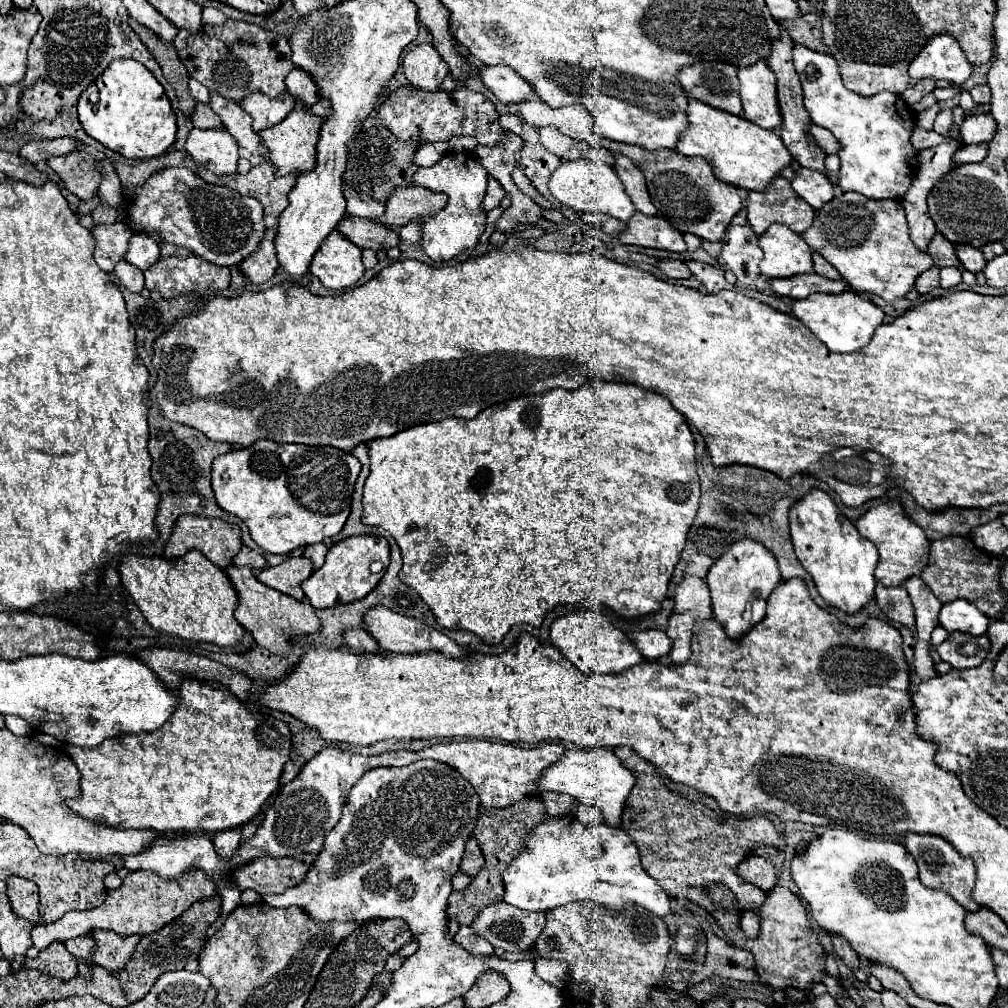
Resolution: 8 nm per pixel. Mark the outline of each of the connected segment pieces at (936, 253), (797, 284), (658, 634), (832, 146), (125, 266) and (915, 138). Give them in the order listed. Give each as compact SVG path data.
M936 234L934 240L928 246L928 254L934 260L934 266L944 268L944 266L958 266L960 260L956 258L956 248L950 244L942 234Z
M800 274L792 278L780 278L780 280L770 280L772 290L778 296L788 296L788 298L806 298L812 292L826 292L826 294L840 294L848 288L844 280L828 280L818 274Z
M644 630L644 632L630 632L630 642L640 650L644 660L656 662L658 658L670 654L672 640L662 630Z
M810 122L810 134L814 136L814 140L820 144L820 148L826 152L826 154L836 154L840 150L840 144L838 140L824 128L816 126L814 122Z
M120 260L114 268L114 276L118 278L118 282L132 290L132 292L140 292L144 288L144 276L142 276L142 270L138 270L136 266L128 264L126 260Z
M916 126L916 130L912 132L912 146L920 152L924 148L930 148L930 146L936 146L936 144L942 144L942 142L948 142L950 136L948 134L936 134L932 130L924 130L920 126Z

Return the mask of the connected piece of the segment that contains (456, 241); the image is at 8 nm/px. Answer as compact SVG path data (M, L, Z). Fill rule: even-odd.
M446 154L440 162L428 168L420 168L414 176L418 186L430 188L432 192L446 192L448 204L436 216L426 218L422 222L424 238L422 250L436 262L452 260L464 248L474 248L482 232L486 230L486 214L482 212L482 198L486 194L486 178L488 172L472 154Z

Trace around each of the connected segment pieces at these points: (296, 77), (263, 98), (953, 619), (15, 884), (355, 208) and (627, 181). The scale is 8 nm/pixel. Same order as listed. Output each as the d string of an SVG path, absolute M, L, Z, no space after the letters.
M292 70L286 76L286 86L294 98L298 98L306 108L316 104L320 100L320 94L316 94L316 84L312 84L312 78L304 74L304 70Z
M252 94L244 98L240 106L254 118L254 130L260 132L282 122L294 110L294 98L286 96L282 100L272 100L266 94Z
M954 600L952 604L944 604L940 610L940 626L948 632L968 632L974 636L986 634L990 626L990 618L982 614L968 600Z
M20 876L8 878L6 894L16 916L30 920L34 924L40 924L40 910L38 910L40 900L38 900L36 884L32 880L26 880Z
M344 186L344 196L348 202L348 214L350 216L358 216L358 218L368 218L372 222L376 222L376 218L380 218L380 214L384 214L384 204L368 198L366 194L354 192L352 188Z
M612 152L612 156L614 156L614 160L616 160L614 170L616 170L618 178L622 180L628 196L632 198L636 210L642 212L642 214L654 216L654 214L656 214L656 208L654 208L654 204L652 204L652 200L650 200L650 194L648 194L648 188L646 188L642 170L640 170L630 158L626 158L626 156L622 156L622 154Z

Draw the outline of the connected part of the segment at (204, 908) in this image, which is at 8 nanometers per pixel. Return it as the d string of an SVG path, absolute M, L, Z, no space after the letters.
M212 896L200 902L194 902L194 906L190 906L180 918L172 920L170 924L166 924L164 928L160 928L154 934L146 934L140 938L130 964L116 974L116 978L120 980L126 998L130 1002L136 1002L140 998L144 998L144 994L150 990L152 982L156 982L156 978L168 970L180 970L186 966L188 960L196 960L204 940L206 940L206 932L210 928L212 922L216 922L220 918L220 906L222 906L222 898L220 896Z

